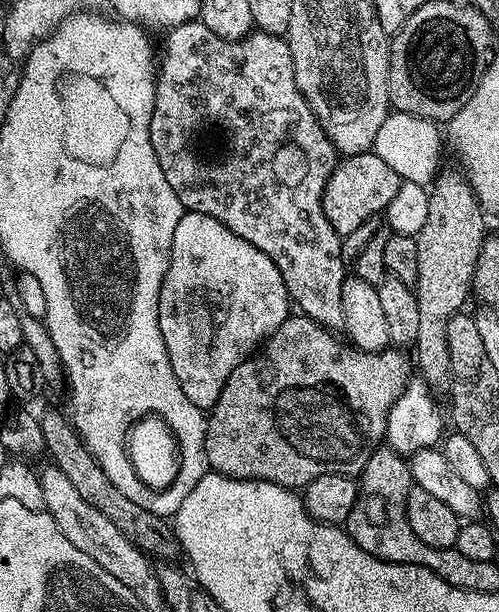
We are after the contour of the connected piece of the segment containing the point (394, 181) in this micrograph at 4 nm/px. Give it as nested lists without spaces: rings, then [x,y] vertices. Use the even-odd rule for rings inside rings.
[[[374,151],[345,156],[337,164],[324,188],[322,207],[326,219],[330,219],[340,238],[348,239],[351,233],[358,232],[375,213],[383,214],[387,210],[390,199],[394,199],[400,184],[402,182],[398,174],[386,163],[382,163]]]

